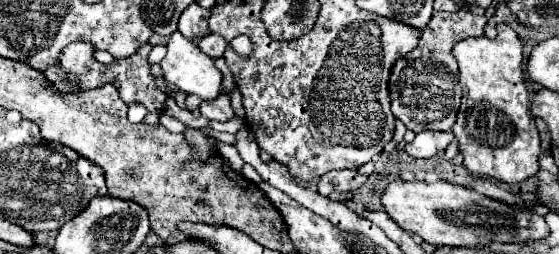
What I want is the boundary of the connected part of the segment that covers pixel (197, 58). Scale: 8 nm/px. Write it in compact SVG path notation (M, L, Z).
M173 32L165 48L167 54L159 64L167 82L175 84L185 94L197 94L203 100L217 98L223 92L219 70L197 44L187 40L181 32Z

